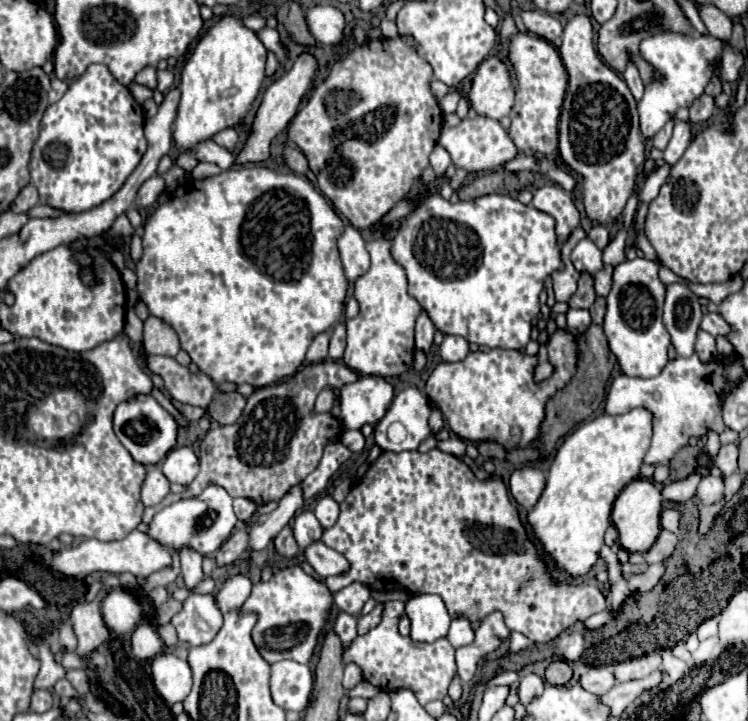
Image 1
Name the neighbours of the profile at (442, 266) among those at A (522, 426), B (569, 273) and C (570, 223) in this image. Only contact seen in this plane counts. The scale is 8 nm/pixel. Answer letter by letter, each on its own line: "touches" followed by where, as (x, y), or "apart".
A: touches (506, 349)
B: touches (561, 259)
C: touches (551, 217)

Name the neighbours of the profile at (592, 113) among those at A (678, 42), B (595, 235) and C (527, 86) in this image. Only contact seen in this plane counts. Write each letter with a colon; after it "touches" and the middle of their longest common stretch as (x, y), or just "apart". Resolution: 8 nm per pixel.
A: touches (639, 122)
B: touches (604, 224)
C: touches (563, 98)

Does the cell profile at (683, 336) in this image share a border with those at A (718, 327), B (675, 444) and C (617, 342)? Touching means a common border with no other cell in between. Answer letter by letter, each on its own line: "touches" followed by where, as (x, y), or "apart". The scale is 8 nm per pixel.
A: touches (701, 318)
B: touches (684, 357)
C: touches (662, 319)

